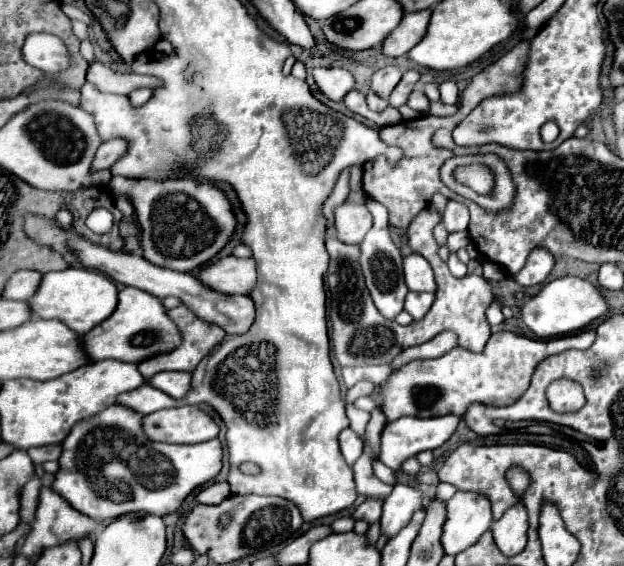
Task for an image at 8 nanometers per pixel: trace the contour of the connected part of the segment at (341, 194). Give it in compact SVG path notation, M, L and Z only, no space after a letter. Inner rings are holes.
M347 168L340 174L331 195L323 204L322 214L326 218L326 228L334 226L334 209L344 202L350 193L349 177L350 169Z

